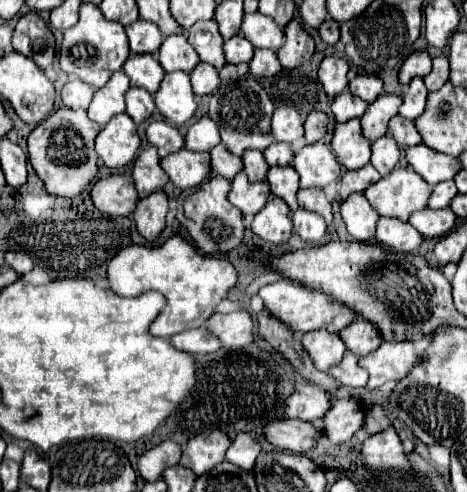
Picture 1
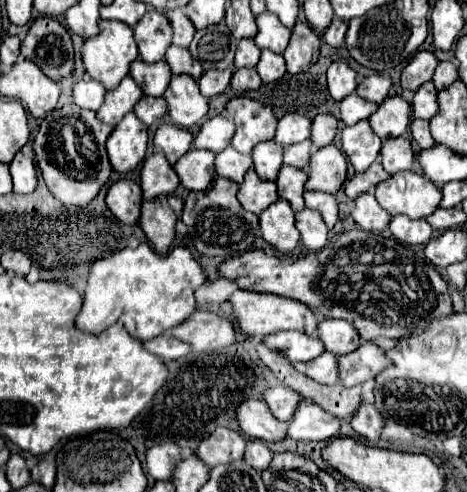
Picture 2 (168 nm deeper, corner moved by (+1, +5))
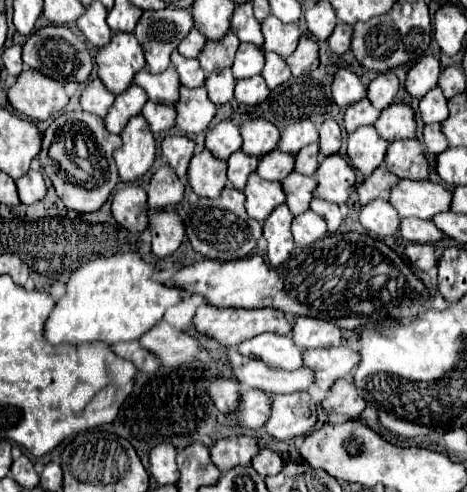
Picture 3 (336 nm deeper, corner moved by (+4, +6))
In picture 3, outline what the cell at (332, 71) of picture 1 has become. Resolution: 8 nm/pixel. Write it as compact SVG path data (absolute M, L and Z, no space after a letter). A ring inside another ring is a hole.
M338 69L332 81L332 97L340 109L346 109L346 105L366 97L366 87L350 69Z

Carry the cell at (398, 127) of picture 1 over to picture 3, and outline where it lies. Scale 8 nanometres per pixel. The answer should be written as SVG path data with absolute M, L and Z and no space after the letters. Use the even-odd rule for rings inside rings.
M440 123L424 125L424 145L432 155L442 153L448 147L448 143L444 141L444 135L440 133Z

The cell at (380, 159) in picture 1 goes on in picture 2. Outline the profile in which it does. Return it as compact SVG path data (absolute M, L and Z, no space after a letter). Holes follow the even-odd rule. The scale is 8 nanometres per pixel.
M407 136L389 138L383 142L381 164L389 174L395 174L401 170L411 170L413 160L415 160L415 154L413 154L413 148L411 148L411 142L407 140Z

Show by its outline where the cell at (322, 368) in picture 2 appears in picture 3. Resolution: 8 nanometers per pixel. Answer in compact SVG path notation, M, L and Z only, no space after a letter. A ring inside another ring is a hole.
M228 349L228 359L234 377L252 389L264 389L266 393L294 393L308 391L314 385L314 371L310 367L300 367L296 371L272 369L260 359L250 359L234 349Z

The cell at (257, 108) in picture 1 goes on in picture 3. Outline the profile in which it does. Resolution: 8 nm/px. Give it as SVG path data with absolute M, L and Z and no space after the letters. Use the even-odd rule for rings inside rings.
M262 117L244 121L240 125L240 135L242 135L242 151L254 157L262 157L264 153L276 149L280 139L278 129Z

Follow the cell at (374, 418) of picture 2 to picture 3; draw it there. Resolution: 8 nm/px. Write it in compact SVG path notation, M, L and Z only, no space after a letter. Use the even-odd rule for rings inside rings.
M340 379L336 385L332 385L328 397L322 401L322 407L330 417L336 419L360 419L366 403L352 383Z

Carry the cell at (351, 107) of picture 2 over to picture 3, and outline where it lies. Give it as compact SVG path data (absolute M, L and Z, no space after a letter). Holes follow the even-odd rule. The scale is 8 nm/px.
M360 99L352 105L348 105L348 109L344 113L344 127L348 133L352 133L360 125L372 125L378 115L380 115L380 111L374 109L368 99Z

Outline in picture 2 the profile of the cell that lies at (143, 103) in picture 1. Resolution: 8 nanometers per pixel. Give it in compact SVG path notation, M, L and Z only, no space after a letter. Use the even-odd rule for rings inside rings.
M143 96L137 106L135 106L135 114L137 118L145 124L145 126L151 126L155 124L157 120L165 118L167 116L167 102L165 98L151 98L151 96Z

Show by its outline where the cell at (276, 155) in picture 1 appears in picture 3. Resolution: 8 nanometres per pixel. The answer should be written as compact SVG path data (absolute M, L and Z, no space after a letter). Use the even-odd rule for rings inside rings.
M306 145L304 149L300 149L300 153L296 153L296 161L294 161L294 171L302 173L302 175L312 175L318 169L318 145Z

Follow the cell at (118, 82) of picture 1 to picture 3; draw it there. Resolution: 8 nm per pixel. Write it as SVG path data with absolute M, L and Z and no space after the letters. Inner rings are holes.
M132 85L128 91L116 95L112 107L108 109L104 123L110 133L120 133L128 121L128 117L134 117L140 113L142 105L148 101L148 95L138 85Z

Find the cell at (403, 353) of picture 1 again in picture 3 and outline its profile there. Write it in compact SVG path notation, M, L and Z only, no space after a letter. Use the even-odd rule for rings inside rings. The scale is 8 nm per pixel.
M346 347L304 351L304 365L316 369L316 385L324 391L328 391L338 379L352 375L358 363L360 363L360 353Z

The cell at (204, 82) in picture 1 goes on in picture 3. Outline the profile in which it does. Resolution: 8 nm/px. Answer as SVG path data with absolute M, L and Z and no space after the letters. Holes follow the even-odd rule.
M222 69L222 71L210 73L206 77L204 87L206 87L208 97L212 99L212 103L222 105L222 103L228 103L234 97L234 83L236 83L236 79L232 77L232 71Z

